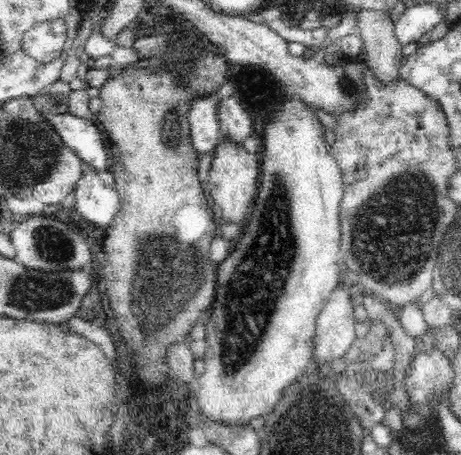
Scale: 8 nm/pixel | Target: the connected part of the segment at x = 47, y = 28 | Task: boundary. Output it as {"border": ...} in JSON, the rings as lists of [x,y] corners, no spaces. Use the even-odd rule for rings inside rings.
{"border":[[[63,19],[43,21],[23,34],[22,48],[39,63],[55,61],[64,49],[68,31]]]}

